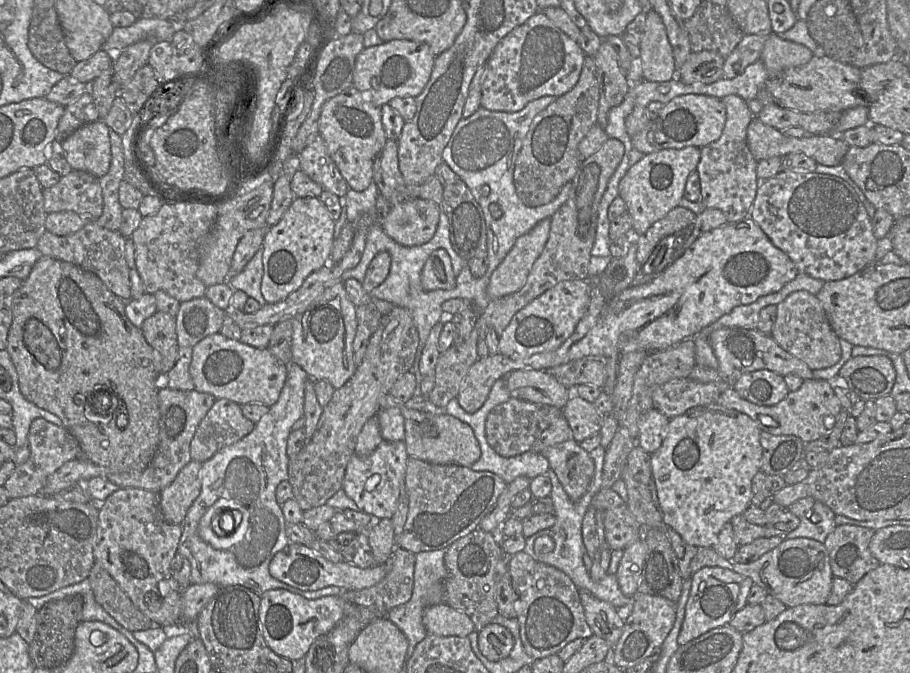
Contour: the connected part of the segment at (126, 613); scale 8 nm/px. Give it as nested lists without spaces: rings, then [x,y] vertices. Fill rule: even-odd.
[[[94,563],[87,579],[91,585],[95,601],[125,629],[130,632],[137,632],[155,626],[155,624],[132,603],[119,584],[101,564]]]

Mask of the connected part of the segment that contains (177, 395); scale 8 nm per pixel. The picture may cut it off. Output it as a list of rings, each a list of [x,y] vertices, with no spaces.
[[[162,387],[159,400],[159,444],[148,466],[137,472],[105,473],[107,479],[119,488],[139,488],[160,493],[177,477],[191,460],[190,445],[197,427],[216,401],[216,398],[197,390],[181,391]]]

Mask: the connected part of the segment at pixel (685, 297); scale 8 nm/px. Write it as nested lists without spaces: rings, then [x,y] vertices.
[[[750,217],[727,223],[700,235],[677,260],[651,281],[631,286],[611,301],[604,299],[599,289],[599,279],[589,278],[587,281],[591,285],[591,301],[588,312],[579,321],[574,333],[558,349],[538,353],[524,360],[513,360],[500,352],[479,357],[461,383],[459,404],[468,413],[477,412],[487,400],[494,383],[514,370],[550,370],[581,358],[608,359],[627,351],[644,350],[652,353],[666,350],[686,339],[693,339],[703,328],[730,313],[735,307],[751,304],[762,296],[778,292],[798,273],[793,261],[774,246],[760,226]]]

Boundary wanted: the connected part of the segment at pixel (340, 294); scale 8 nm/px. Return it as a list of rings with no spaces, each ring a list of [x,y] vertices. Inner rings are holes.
[[[344,282],[327,288],[293,319],[292,360],[315,380],[326,380],[341,388],[355,373],[353,340],[356,334],[356,307],[348,299]]]

